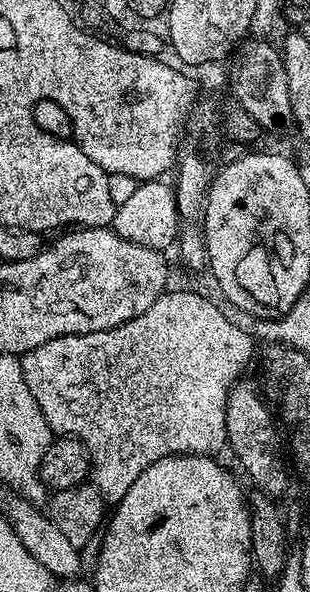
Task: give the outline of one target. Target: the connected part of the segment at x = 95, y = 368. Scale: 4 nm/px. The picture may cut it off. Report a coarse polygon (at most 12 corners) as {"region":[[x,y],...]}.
{"region":[[201,294],[20,355],[116,504],[226,449],[255,341]]}

